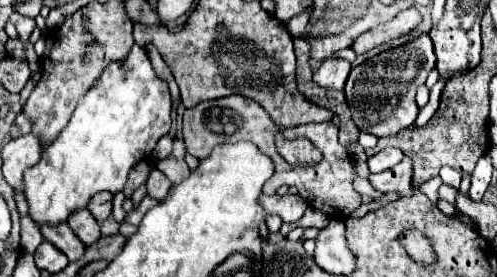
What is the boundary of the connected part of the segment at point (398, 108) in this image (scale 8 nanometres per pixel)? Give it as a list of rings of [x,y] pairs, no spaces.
[[[421,34],[399,48],[381,52],[355,66],[345,84],[345,96],[351,108],[353,122],[361,130],[367,130],[379,138],[393,136],[409,128],[419,112],[415,102],[417,88],[425,84],[433,68],[435,68],[435,52],[433,42],[427,34]]]

